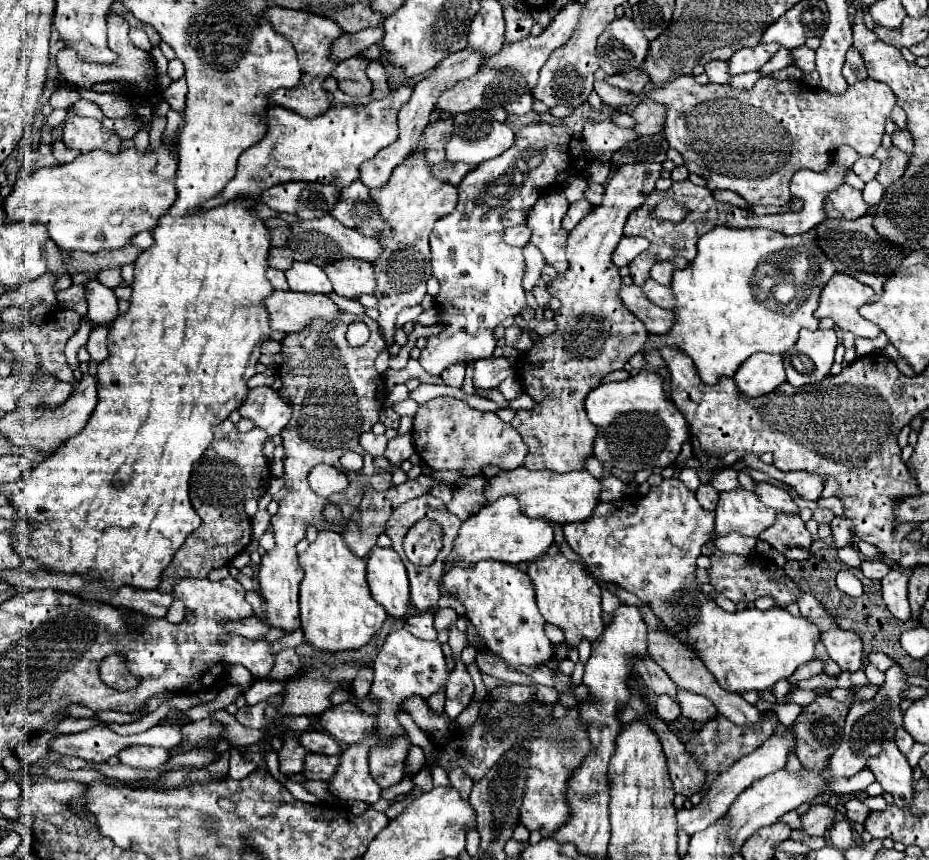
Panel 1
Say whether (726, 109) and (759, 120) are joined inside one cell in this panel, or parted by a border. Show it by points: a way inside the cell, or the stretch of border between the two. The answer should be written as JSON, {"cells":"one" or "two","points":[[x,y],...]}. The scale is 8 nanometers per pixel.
{"cells":"one","points":[[741,118]]}

